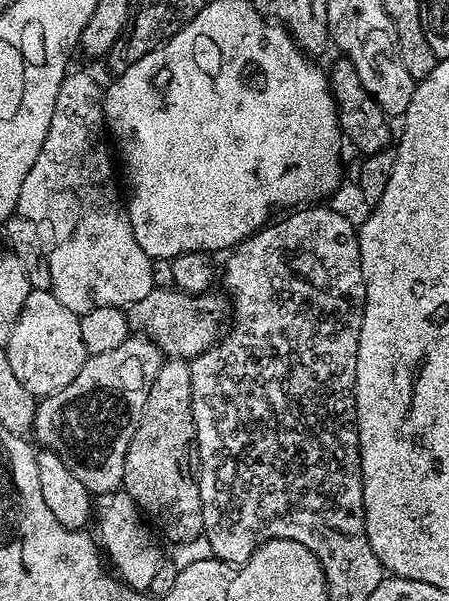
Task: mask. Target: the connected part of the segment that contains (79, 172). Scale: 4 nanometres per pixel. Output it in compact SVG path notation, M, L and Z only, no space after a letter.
M68 73L63 79L61 88L57 92L57 104L53 104L53 120L49 120L49 132L45 132L45 144L41 144L41 152L37 152L37 160L33 160L33 168L29 168L29 176L25 176L25 184L21 184L21 196L19 197L19 205L17 214L20 218L33 218L43 220L43 217L50 212L53 217L59 218L63 214L62 206L70 200L71 194L75 198L79 198L79 202L83 207L79 210L79 219L75 222L75 227L64 236L60 242L50 243L47 251L47 263L49 264L49 276L51 277L51 293L57 296L57 300L61 300L61 304L65 304L65 308L69 308L69 312L74 314L84 314L93 308L105 308L106 306L118 306L126 308L132 306L137 300L141 300L144 296L149 296L151 290L156 289L153 280L153 268L151 267L153 259L145 252L141 252L141 244L137 244L137 236L133 236L133 224L129 224L129 216L124 199L119 199L119 186L115 183L115 166L111 163L111 154L107 151L107 142L109 146L109 138L105 133L105 119L103 116L103 92L104 87L99 86L99 82L91 74L75 74Z

